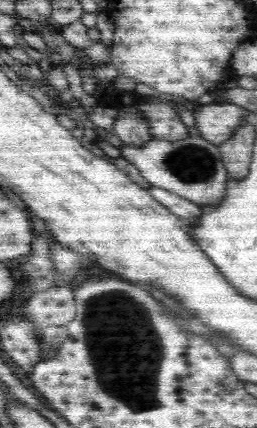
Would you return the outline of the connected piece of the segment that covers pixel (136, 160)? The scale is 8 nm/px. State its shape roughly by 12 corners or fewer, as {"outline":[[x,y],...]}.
{"outline":[[151,138],[121,156],[201,207],[225,199],[228,172],[206,139]]}

